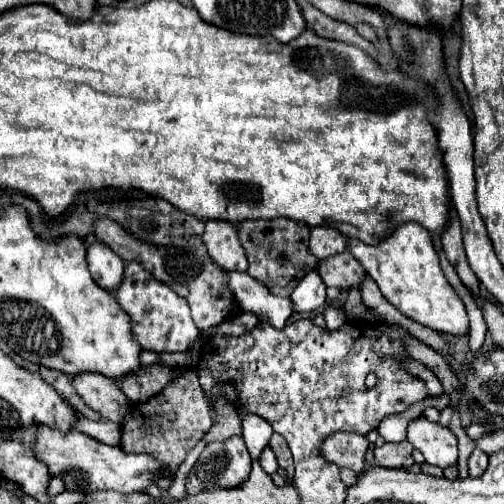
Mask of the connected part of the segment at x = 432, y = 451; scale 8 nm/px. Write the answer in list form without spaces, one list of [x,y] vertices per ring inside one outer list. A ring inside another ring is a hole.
[[[424,416],[412,420],[408,426],[408,440],[424,454],[428,464],[434,464],[442,470],[458,464],[456,436],[438,422],[430,422]]]

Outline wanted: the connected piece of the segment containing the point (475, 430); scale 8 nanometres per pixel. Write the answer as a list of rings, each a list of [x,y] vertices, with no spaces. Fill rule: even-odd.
[[[472,420],[468,424],[468,428],[466,428],[466,434],[468,434],[470,440],[478,440],[478,438],[482,438],[486,434],[486,426],[480,420]]]

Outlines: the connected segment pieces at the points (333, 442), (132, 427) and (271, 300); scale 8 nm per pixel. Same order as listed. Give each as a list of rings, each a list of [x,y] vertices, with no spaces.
[[[336,432],[322,444],[322,454],[326,460],[340,464],[344,468],[358,472],[366,472],[366,452],[368,452],[368,440],[360,434],[348,434],[348,432]]]
[[[180,370],[178,376],[164,388],[164,392],[152,396],[144,404],[132,404],[122,434],[122,450],[146,452],[164,464],[182,464],[188,450],[194,448],[210,430],[212,418],[204,392],[198,382],[196,370]]]
[[[228,272],[230,288],[238,300],[238,306],[244,312],[254,312],[260,316],[260,322],[268,322],[274,328],[284,328],[286,320],[290,320],[292,300],[282,296],[272,296],[264,284],[252,280],[244,272]]]

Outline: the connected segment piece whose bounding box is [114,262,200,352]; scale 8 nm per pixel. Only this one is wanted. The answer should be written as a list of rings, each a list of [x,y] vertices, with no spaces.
[[[140,262],[126,264],[126,276],[122,286],[114,292],[118,304],[132,318],[134,338],[140,342],[144,350],[154,352],[184,352],[200,334],[196,324],[192,322],[190,308],[184,298],[174,294],[166,284],[158,282]]]

